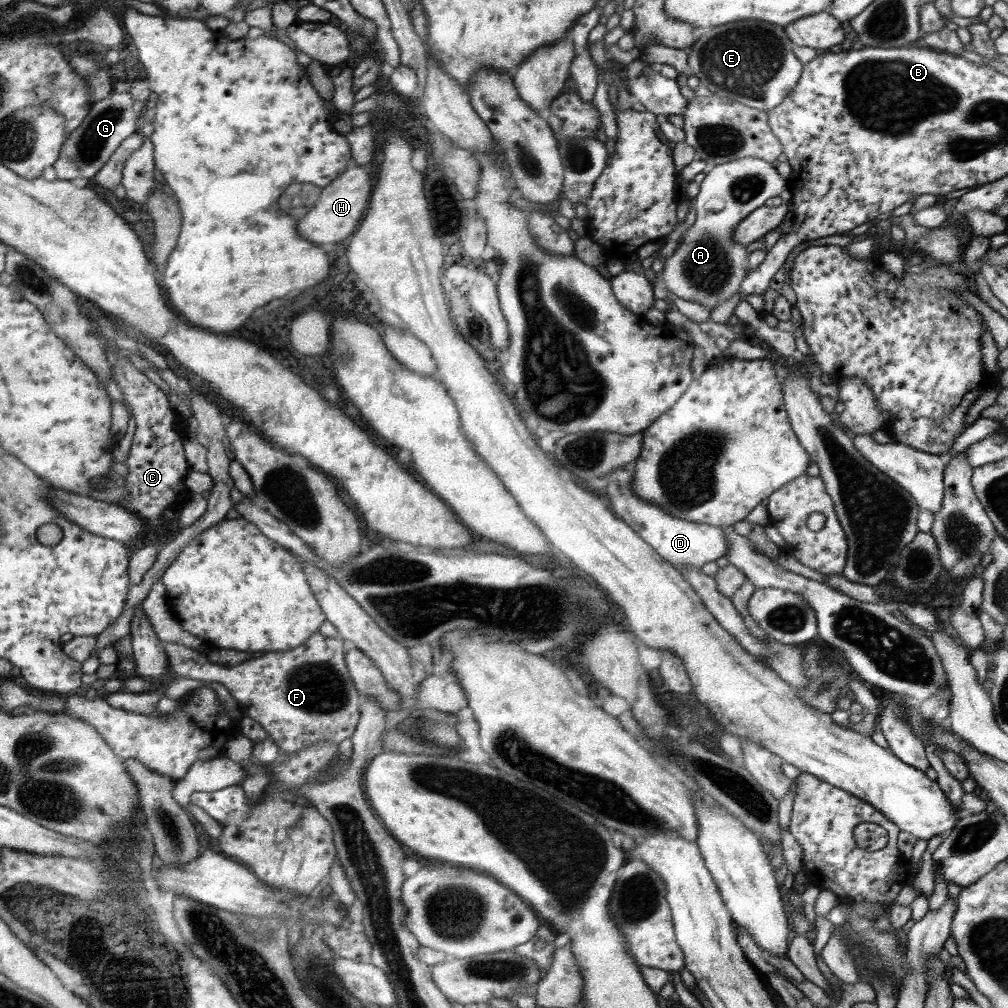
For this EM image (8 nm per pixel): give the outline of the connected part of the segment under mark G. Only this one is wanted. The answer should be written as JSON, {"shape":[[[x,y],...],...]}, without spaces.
{"shape":[[[130,92],[111,93],[100,102],[95,102],[86,118],[68,137],[65,137],[55,168],[58,180],[88,183],[104,166],[105,162],[120,148],[124,140],[136,133],[138,114],[134,110],[134,100]]]}

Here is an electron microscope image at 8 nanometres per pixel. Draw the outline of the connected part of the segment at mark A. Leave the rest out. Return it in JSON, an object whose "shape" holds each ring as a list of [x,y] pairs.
{"shape":[[[746,157],[737,158],[732,162],[724,162],[714,166],[706,174],[699,188],[699,193],[693,199],[696,208],[696,220],[686,232],[682,233],[679,245],[672,256],[664,259],[664,267],[661,278],[668,288],[669,294],[675,294],[682,300],[693,300],[703,304],[707,308],[716,308],[722,302],[730,300],[739,292],[742,281],[747,273],[748,251],[746,246],[734,240],[734,231],[753,210],[765,204],[772,197],[782,197],[783,200],[791,200],[789,182],[776,170],[775,164],[771,164],[761,158]]]}

